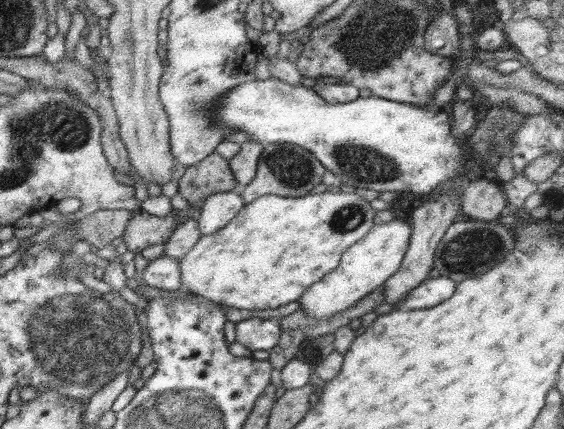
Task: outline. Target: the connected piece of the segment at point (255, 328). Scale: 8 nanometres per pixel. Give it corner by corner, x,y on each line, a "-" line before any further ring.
253,315
236,323
235,332
235,340
249,350
270,351
279,342
281,325
279,320
262,319
258,315

